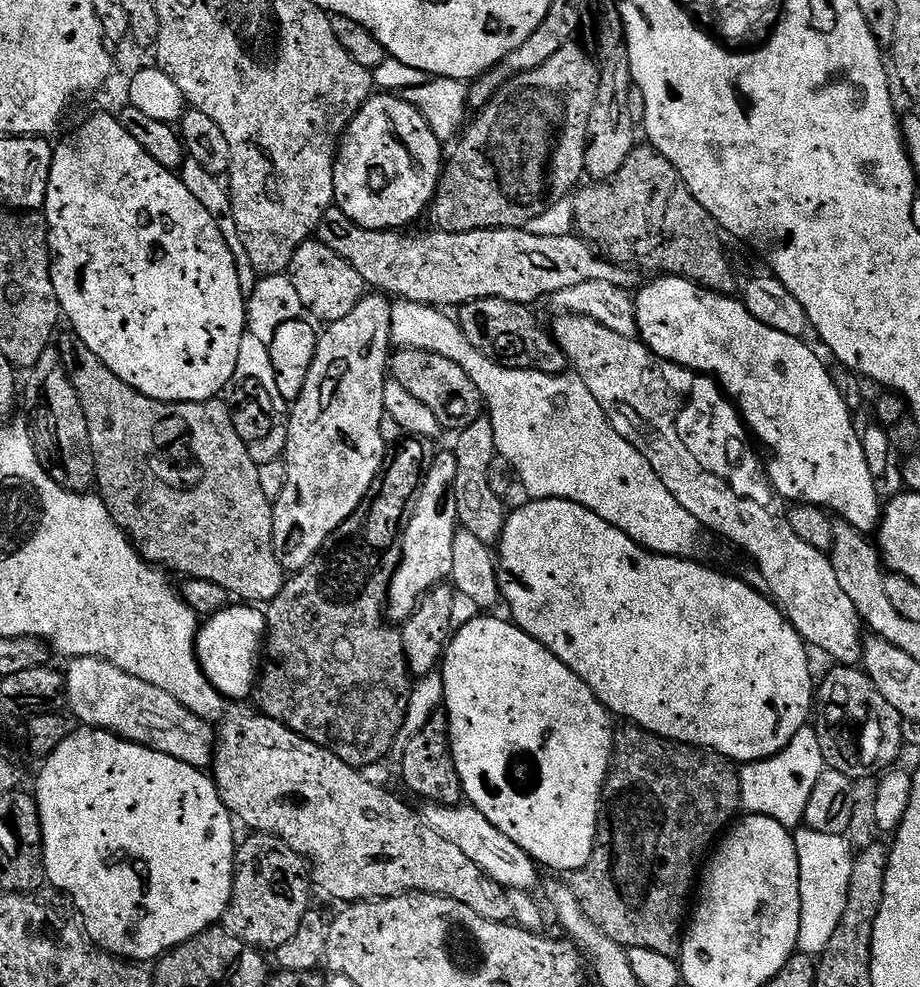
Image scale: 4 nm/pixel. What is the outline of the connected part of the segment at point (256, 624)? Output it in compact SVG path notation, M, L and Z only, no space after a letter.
M229 606L199 625L196 633L196 657L206 678L219 690L225 701L244 700L253 695L262 668L262 645L266 640L268 621L256 606Z

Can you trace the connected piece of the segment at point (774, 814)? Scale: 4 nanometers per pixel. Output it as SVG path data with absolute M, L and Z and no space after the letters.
M805 726L790 738L790 742L778 754L765 760L755 760L752 764L745 764L739 769L740 773L740 803L751 815L774 818L774 822L782 822L789 830L796 830L804 824L806 802L818 782L818 778L826 771L822 749L815 727Z

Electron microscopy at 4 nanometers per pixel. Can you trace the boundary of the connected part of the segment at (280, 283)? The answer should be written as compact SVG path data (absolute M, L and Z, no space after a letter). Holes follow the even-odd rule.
M189 158L185 159L178 175L184 181L186 190L190 190L190 194L194 194L194 198L198 198L198 202L202 202L202 207L210 213L210 218L218 222L218 230L222 230L222 238L226 238L226 246L230 246L230 254L234 254L238 282L244 293L248 294L245 303L248 311L247 335L258 338L268 345L272 344L274 334L278 334L278 326L286 326L286 322L301 319L305 315L298 290L295 289L292 280L283 273L261 277L258 280L258 273L254 270L254 266L250 266L250 258L246 255L246 246L242 246L242 238L238 238L238 222L234 222L232 198L221 177L210 174L205 167L199 166L198 162ZM256 280L259 282L257 285Z

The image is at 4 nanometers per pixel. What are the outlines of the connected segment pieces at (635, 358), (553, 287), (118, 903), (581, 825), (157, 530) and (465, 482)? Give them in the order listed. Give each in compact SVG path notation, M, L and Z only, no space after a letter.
M560 314L555 318L557 320L550 324L550 331L556 345L570 361L571 367L572 364L576 367L573 368L575 375L580 376L582 382L586 382L590 394L598 398L598 406L602 406L614 430L618 430L618 434L622 434L622 438L626 438L626 442L630 442L630 446L634 446L634 450L638 450L638 454L642 454L642 458L650 462L654 474L662 478L662 486L666 486L666 490L670 490L670 494L678 498L680 505L690 510L694 518L698 518L701 529L708 531L709 528L710 531L717 532L722 539L737 544L752 559L749 561L762 574L767 595L788 617L788 621L804 639L805 644L815 651L817 648L818 651L825 652L830 659L836 660L832 662L837 665L859 665L862 660L862 621L858 610L854 610L854 602L850 602L850 597L842 591L842 585L834 574L831 555L820 552L798 538L783 515L772 516L771 507L763 508L757 502L739 497L723 478L704 470L678 438L676 417L691 390L693 373L679 364L672 364L654 355L639 339L618 334L585 316Z
M333 206L326 210L326 214L322 214L322 222L318 222L314 236L330 246L330 250L334 250L338 258L350 262L350 266L358 270L369 289L415 304L431 304L441 310L451 309L451 304L459 306L482 298L502 298L506 302L532 306L535 305L535 300L540 300L543 296L551 297L555 292L569 290L584 282L608 282L625 290L637 287L637 273L633 269L614 264L597 254L587 240L576 234L539 236L522 228L487 228L469 232L431 231L425 236L404 236L408 234L401 234L396 230L370 230L358 226L350 218L346 218L340 208Z
M80 726L76 729L69 731L68 736L62 742L62 746L58 746L58 750L54 750L43 761L44 764L40 768L40 777L36 780L36 792L34 791L34 799L38 810L40 811L40 825L42 826L42 838L44 839L44 874L49 885L53 884L60 892L65 892L70 899L76 903L76 908L80 911L80 916L84 919L82 923L83 931L86 933L89 940L93 944L100 947L102 952L108 952L110 955L115 956L122 960L129 962L155 962L169 952L172 948L177 948L182 942L186 942L190 938L194 938L198 934L202 934L207 928L219 925L224 918L224 912L228 909L228 903L232 897L232 875L236 872L236 850L238 847L238 835L232 829L234 825L234 817L228 808L222 802L222 798L216 789L216 781L212 779L207 771L190 766L186 762L178 762L178 758L170 758L170 754L162 754L158 750L150 750L146 746L136 744L133 740L123 740L122 737L114 735L112 732L104 732L100 728L90 728L87 726Z
M480 614L476 619L468 622L466 626L455 629L454 635L444 649L442 661L442 675L444 677L443 711L448 717L448 743L452 749L452 761L458 770L460 784L464 787L464 796L467 803L477 808L482 815L493 823L498 830L502 830L507 838L516 842L518 846L532 856L537 865L553 868L556 872L571 874L584 868L591 858L596 841L596 824L600 821L602 807L602 793L604 779L612 766L612 737L614 724L610 713L603 704L597 700L590 686L578 678L566 667L561 660L554 658L546 646L542 646L530 634L523 632L511 619L499 620L496 614Z
M68 330L65 331L64 337L61 335L58 340L58 351L60 353L61 360L64 361L64 369L68 372L68 377L70 382L74 386L74 390L78 390L78 398L82 402L82 410L86 410L86 426L90 429L90 446L94 446L94 462L96 463L96 483L95 487L98 489L98 495L104 499L104 505L106 510L110 510L110 514L114 518L114 522L117 526L126 533L128 539L132 541L136 546L136 551L139 552L142 559L147 560L149 564L157 565L169 573L175 574L175 572L181 572L181 577L187 578L189 580L205 580L206 582L215 582L216 585L222 586L222 590L228 592L229 597L238 599L240 602L251 602L256 606L267 605L274 598L278 598L278 594L284 588L284 582L286 579L286 573L283 566L278 562L278 558L274 554L274 542L272 541L272 510L274 507L273 501L270 499L269 493L262 489L261 483L259 482L259 466L254 462L254 458L250 458L250 450L248 449L248 444L242 438L238 438L238 430L234 430L234 422L232 421L232 410L231 407L226 403L223 404L223 399L217 398L215 400L205 400L204 403L199 404L198 402L186 402L185 404L172 404L168 400L155 400L150 398L146 394L142 394L138 390L134 390L130 386L126 386L126 382L122 382L122 378L118 378L118 374L114 374L101 362L98 358L98 354L94 354L90 350L90 346L86 346L86 342L82 342L82 338L78 338L76 333Z
M481 418L466 426L455 437L454 451L458 462L458 478L454 482L456 495L456 518L463 531L474 534L478 542L489 546L499 545L500 535L506 519L505 501L494 490L490 490L490 462L496 457L494 426L491 419Z

